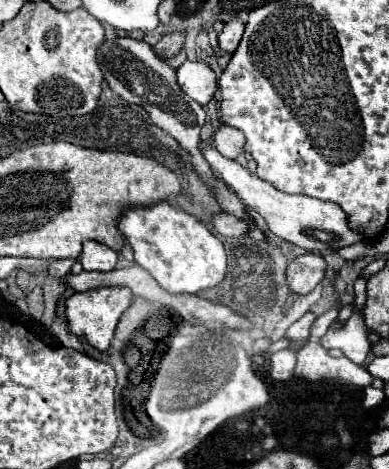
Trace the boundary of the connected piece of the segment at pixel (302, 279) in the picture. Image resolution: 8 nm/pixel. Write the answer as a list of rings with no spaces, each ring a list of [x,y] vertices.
[[[301,255],[287,267],[287,285],[295,295],[311,293],[325,277],[325,259],[319,255]]]

